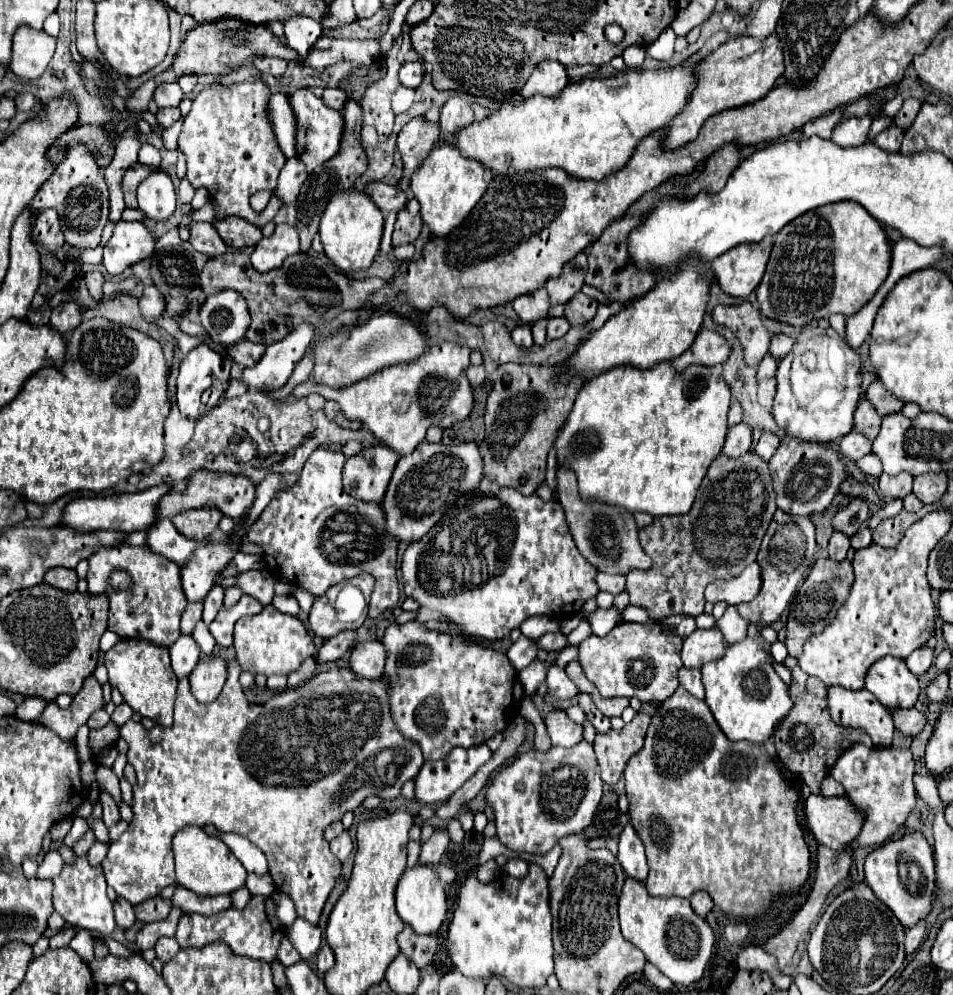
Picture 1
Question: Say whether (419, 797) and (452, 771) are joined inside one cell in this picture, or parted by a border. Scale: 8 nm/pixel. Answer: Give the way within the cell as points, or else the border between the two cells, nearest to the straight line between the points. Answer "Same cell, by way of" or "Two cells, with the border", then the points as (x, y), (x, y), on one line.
Same cell, by way of (439, 793)

